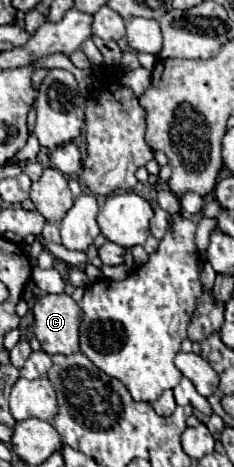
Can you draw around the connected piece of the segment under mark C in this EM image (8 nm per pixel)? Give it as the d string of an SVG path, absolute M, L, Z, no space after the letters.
M44 295L38 297L34 307L34 337L40 341L48 355L70 355L78 347L78 327L82 311L78 303L66 295Z

